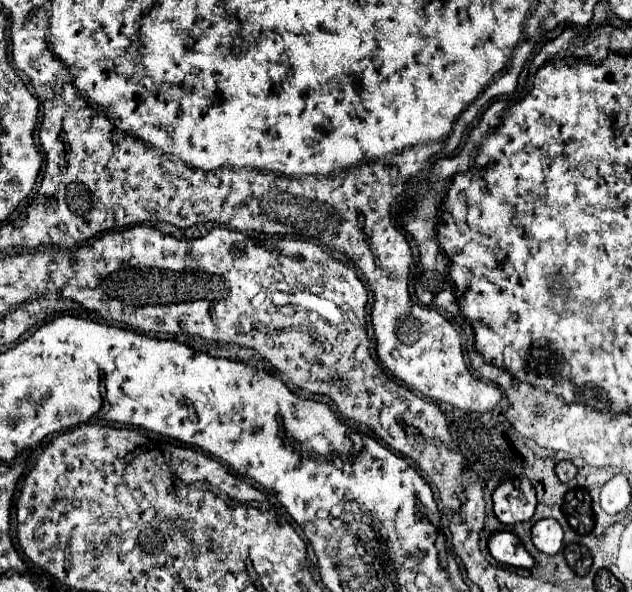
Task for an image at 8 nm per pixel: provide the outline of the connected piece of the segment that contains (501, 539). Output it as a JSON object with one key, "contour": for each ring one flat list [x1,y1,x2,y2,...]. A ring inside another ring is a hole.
{"contour":[[492,532,488,538,488,550,494,560,516,566,516,568,532,568,534,558,526,552,522,542,512,532]]}

